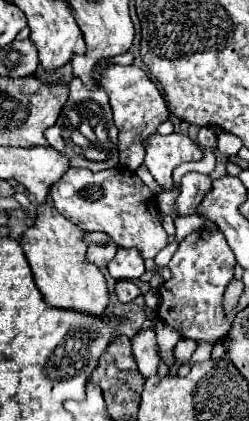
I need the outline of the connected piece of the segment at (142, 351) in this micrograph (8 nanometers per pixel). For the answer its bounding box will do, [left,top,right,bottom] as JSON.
[133,329,159,379]

